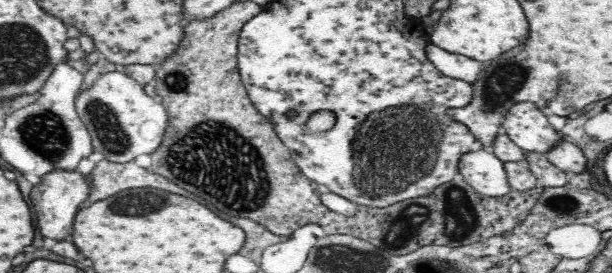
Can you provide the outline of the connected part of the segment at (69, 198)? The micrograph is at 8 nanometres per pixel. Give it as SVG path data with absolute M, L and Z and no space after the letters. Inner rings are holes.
M54 168L35 180L34 184L36 186L34 186L34 192L30 194L30 198L32 198L32 208L34 208L42 236L54 238L54 240L70 238L73 234L76 213L88 203L93 185L91 184L91 173L82 174L77 170Z

